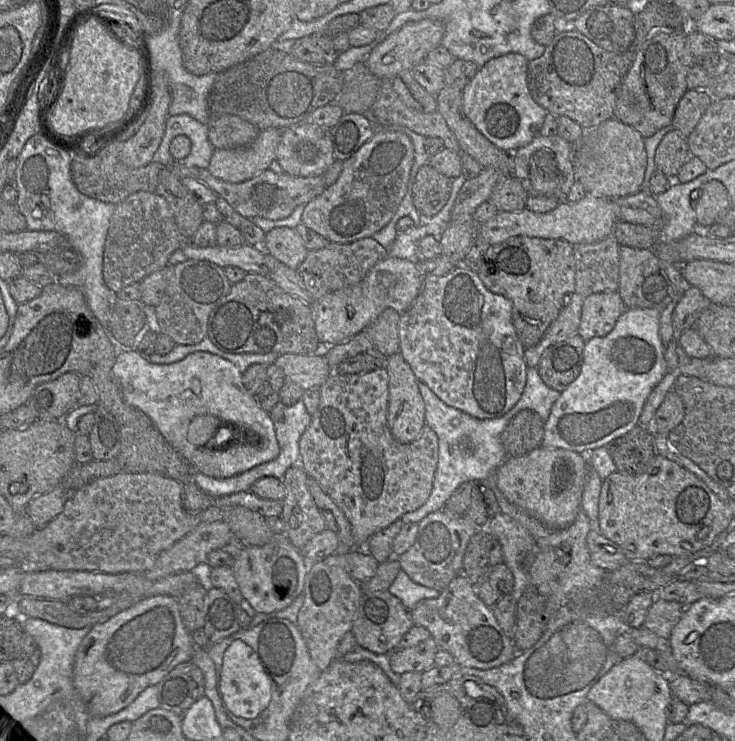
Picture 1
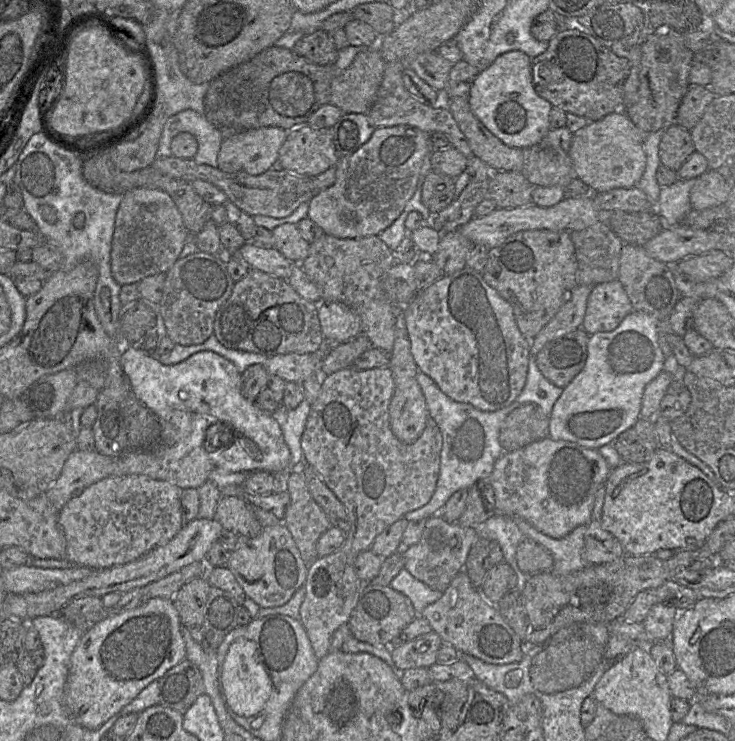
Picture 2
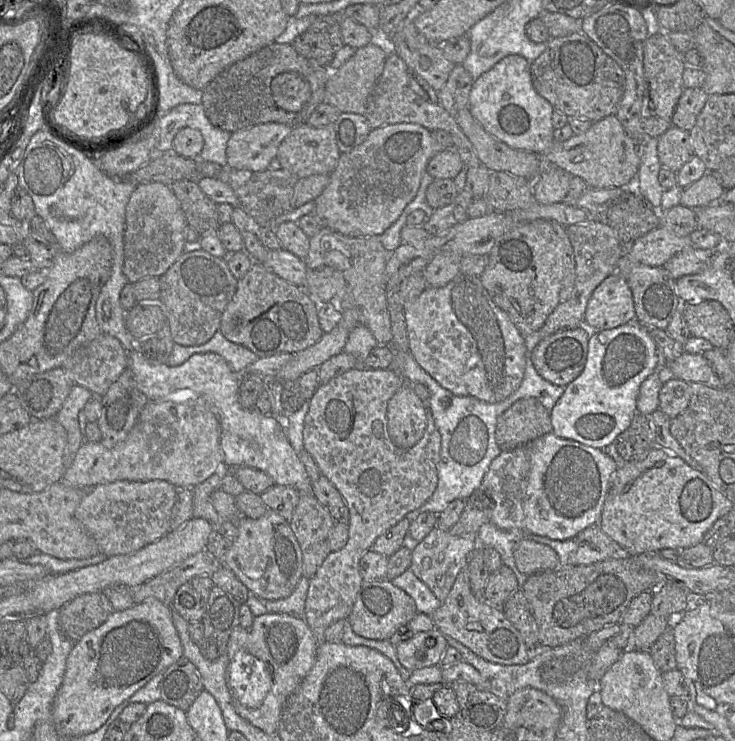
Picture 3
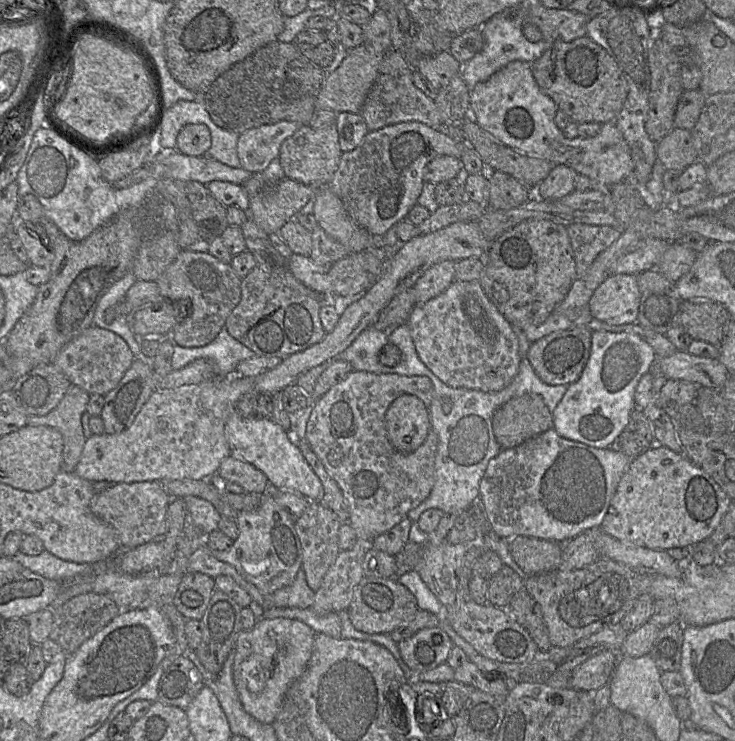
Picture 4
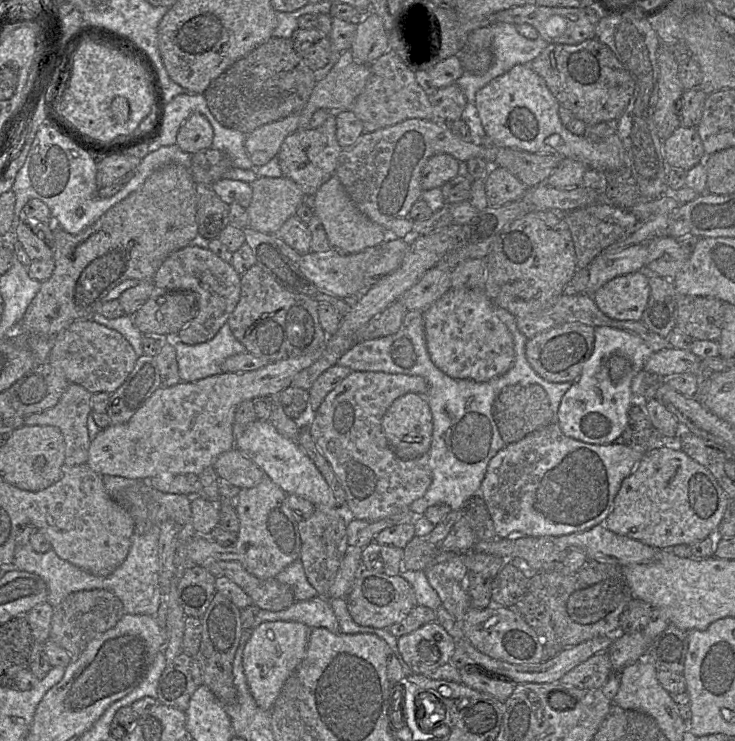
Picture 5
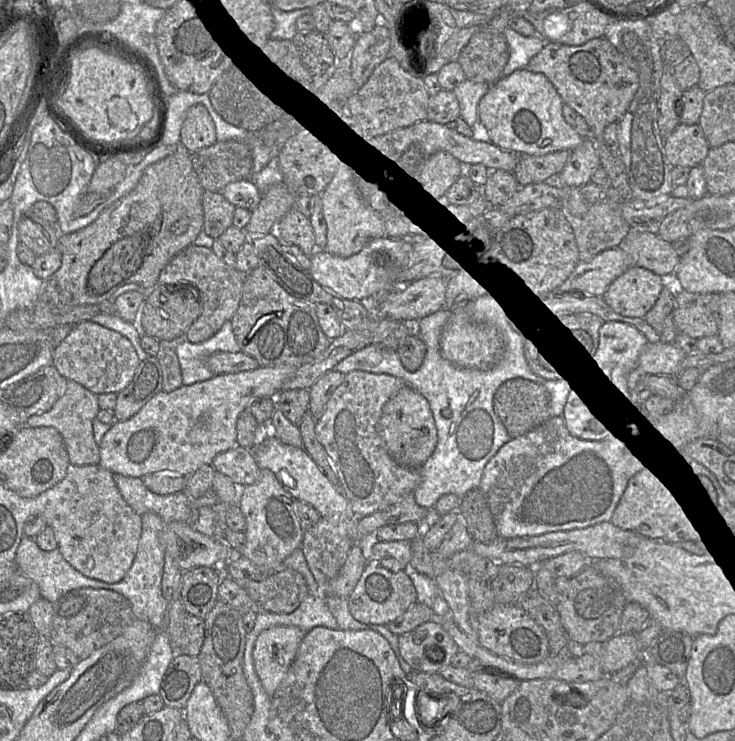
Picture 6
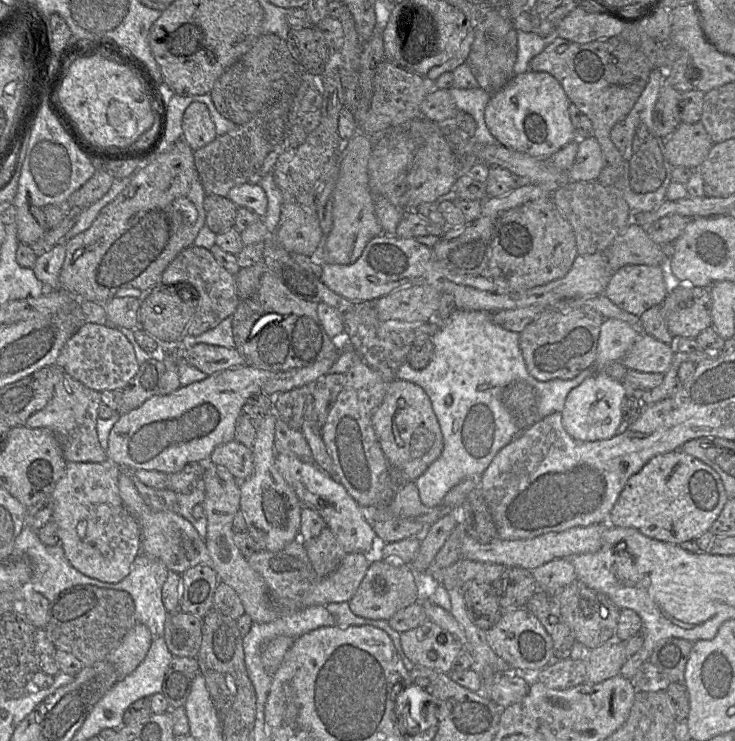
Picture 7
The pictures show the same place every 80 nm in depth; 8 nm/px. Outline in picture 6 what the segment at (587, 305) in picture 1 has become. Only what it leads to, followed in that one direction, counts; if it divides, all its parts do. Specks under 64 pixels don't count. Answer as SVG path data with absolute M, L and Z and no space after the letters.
M633 265L609 285L602 297L617 314L644 318L667 283L652 271Z

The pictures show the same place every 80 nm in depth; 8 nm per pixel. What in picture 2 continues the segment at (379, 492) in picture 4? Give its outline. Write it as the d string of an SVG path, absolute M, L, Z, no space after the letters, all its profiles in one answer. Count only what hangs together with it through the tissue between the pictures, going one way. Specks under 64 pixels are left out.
M388 367L359 370L346 368L328 376L322 376L320 393L312 403L301 438L304 464L311 466L342 502L347 511L350 529L343 545L336 552L318 557L307 568L304 582L305 598L300 606L300 622L309 638L314 654L323 658L331 650L331 638L335 630L348 623L358 602L362 582L355 572L357 556L370 547L375 538L388 526L403 518L408 512L426 505L434 494L440 472L442 435L429 417L421 436L412 444L403 444L392 433L389 424L389 404L394 392L392 371Z

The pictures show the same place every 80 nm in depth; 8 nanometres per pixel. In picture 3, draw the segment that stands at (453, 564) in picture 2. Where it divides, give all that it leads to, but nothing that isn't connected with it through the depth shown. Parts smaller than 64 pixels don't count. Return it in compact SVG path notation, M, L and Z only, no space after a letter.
M435 526L427 536L412 550L412 560L409 569L424 582L434 595L443 602L448 596L460 570L470 553L477 547L477 534L457 536Z

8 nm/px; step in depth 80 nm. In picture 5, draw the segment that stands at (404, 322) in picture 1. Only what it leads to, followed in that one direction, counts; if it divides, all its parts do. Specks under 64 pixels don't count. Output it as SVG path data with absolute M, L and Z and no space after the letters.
M451 288L422 315L430 359L449 377L487 382L512 367L515 360L513 336L496 315L495 305L484 289Z

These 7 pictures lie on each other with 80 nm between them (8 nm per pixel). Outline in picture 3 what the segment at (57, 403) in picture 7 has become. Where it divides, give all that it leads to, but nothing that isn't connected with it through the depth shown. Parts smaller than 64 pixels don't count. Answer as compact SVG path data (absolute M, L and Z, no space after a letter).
M75 384L60 411L54 417L64 427L67 434L67 445L64 455L65 470L72 464L76 453L85 442L84 434L79 427L78 414L93 396L94 394L90 390Z

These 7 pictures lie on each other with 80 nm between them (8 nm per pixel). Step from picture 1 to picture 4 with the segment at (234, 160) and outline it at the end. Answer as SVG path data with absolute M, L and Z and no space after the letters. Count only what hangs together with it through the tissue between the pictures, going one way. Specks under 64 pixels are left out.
M283 120L241 133L237 142L240 167L252 174L264 171L270 162L279 156L282 142L301 125L298 122Z

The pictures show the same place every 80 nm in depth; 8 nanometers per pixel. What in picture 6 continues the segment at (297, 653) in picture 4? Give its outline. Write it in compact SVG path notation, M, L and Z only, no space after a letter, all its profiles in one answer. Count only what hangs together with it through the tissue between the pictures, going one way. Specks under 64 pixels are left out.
M274 626L257 637L253 649L254 667L269 696L287 674L306 633L295 626Z

